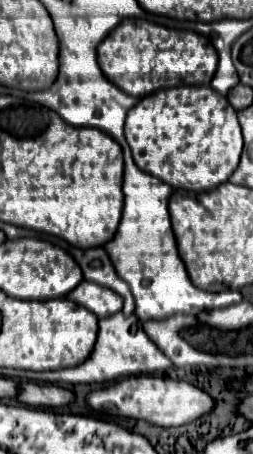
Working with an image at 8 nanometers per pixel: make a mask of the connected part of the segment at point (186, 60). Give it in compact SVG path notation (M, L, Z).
M128 17L98 45L98 65L118 89L132 97L144 97L174 85L208 85L216 71L218 55L214 45L200 33L166 29L140 17Z

